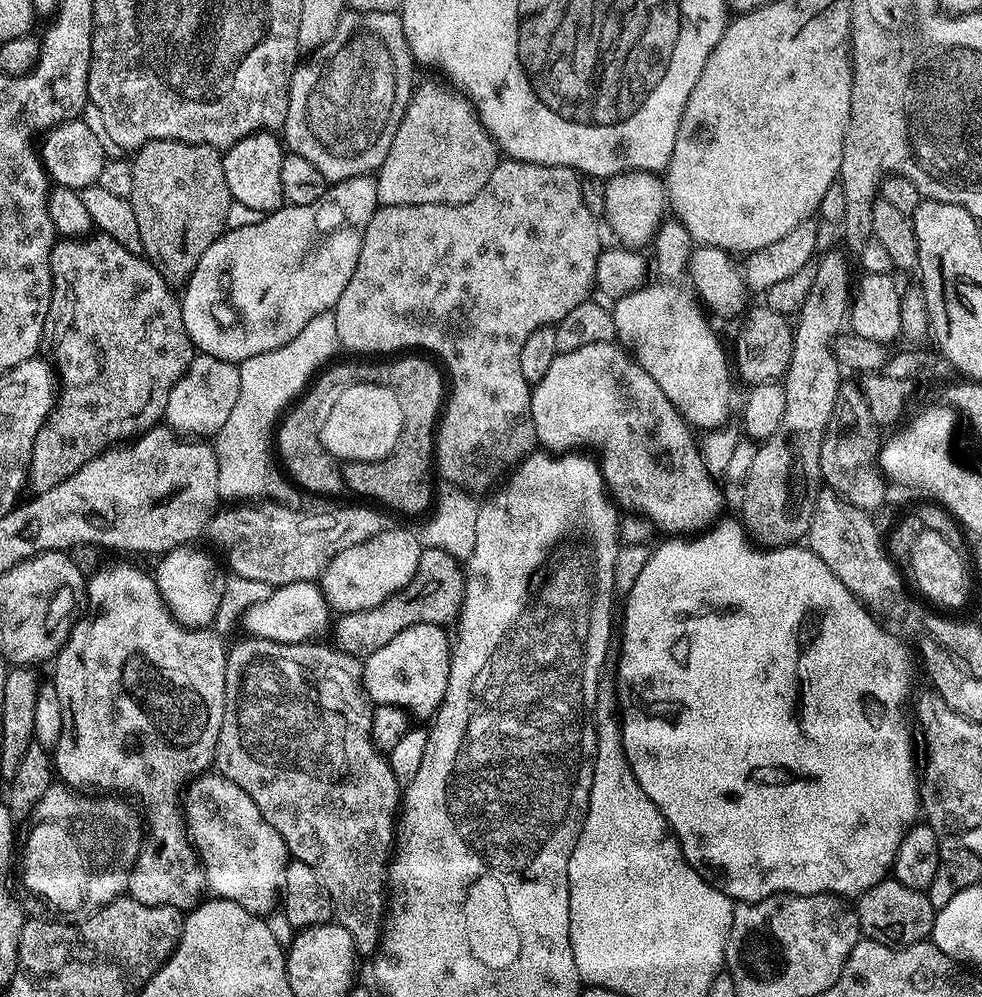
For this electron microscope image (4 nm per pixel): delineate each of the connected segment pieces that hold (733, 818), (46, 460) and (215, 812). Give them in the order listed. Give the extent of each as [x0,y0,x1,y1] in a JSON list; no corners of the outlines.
[[614,519,921,904],[30,234,194,490],[182,774,288,914]]

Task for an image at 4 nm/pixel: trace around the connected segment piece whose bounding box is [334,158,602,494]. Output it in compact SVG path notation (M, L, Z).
M504 158L501 159L499 166L494 170L494 174L490 174L490 182L486 182L486 186L482 186L482 190L478 190L478 194L474 194L474 198L470 198L470 202L462 202L461 204L411 204L410 206L390 206L386 204L377 207L374 218L370 218L370 226L366 226L366 238L362 238L362 254L358 254L358 266L354 266L354 274L350 274L350 282L346 282L346 290L342 290L342 298L338 298L338 302L334 309L340 347L344 350L349 348L352 352L394 352L390 354L399 353L399 348L406 348L402 350L423 350L428 354L437 352L437 354L456 371L456 389L454 389L456 405L451 412L448 412L448 419L444 420L444 430L440 444L441 463L438 466L439 475L440 473L444 475L445 478L448 479L445 481L447 481L449 485L465 489L472 494L481 494L480 492L484 491L484 493L487 493L489 491L487 488L490 487L500 475L503 477L505 474L511 473L513 469L519 465L520 461L535 449L532 447L537 447L536 427L532 421L532 413L530 411L530 385L526 378L522 378L520 355L522 354L522 346L526 346L526 338L530 338L530 334L534 334L534 330L559 324L562 318L566 318L566 314L570 314L570 310L574 310L574 306L578 306L582 301L589 299L595 289L596 263L602 251L602 243L600 244L600 224L595 216L590 214L589 207L586 202L583 201L582 186L583 179L581 173L576 172L573 168L531 164L530 162Z

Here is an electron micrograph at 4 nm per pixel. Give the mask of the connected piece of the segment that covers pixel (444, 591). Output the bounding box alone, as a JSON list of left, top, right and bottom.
[336,548,465,658]

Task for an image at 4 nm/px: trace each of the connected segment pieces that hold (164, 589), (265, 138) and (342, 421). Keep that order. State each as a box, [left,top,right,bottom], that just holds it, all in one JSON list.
[[154,546,226,628],[223,130,286,214],[320,384,403,462]]

